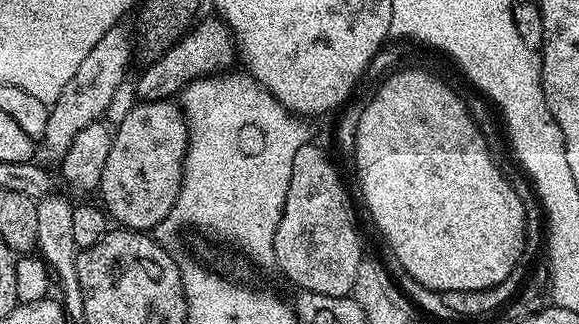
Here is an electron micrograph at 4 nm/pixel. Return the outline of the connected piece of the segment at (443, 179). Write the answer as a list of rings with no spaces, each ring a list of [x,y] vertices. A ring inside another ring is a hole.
[[[418,67],[402,69],[392,73],[381,82],[383,84],[374,93],[374,98],[367,105],[361,106],[358,126],[356,127],[354,151],[354,169],[358,172],[358,185],[362,188],[362,197],[366,200],[366,209],[374,220],[376,228],[382,232],[384,240],[390,244],[396,260],[402,264],[402,269],[418,285],[426,289],[434,289],[438,293],[444,291],[476,291],[496,287],[503,279],[512,275],[512,267],[522,260],[522,252],[525,249],[525,213],[524,204],[516,195],[516,191],[510,185],[508,179],[501,173],[497,163],[492,161],[490,149],[486,145],[484,135],[478,130],[476,123],[470,118],[466,109],[466,102],[461,96],[457,97],[444,82],[438,77]]]

